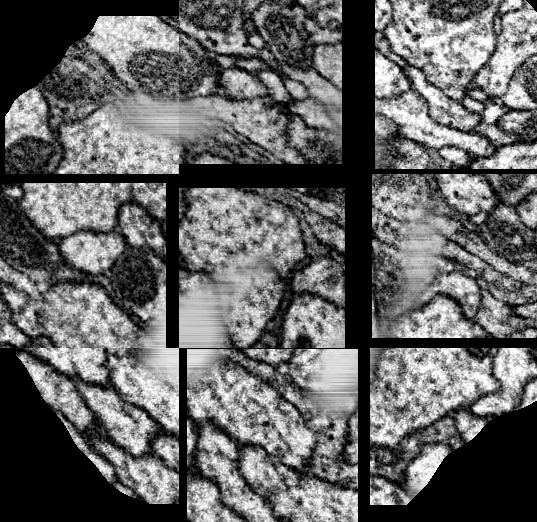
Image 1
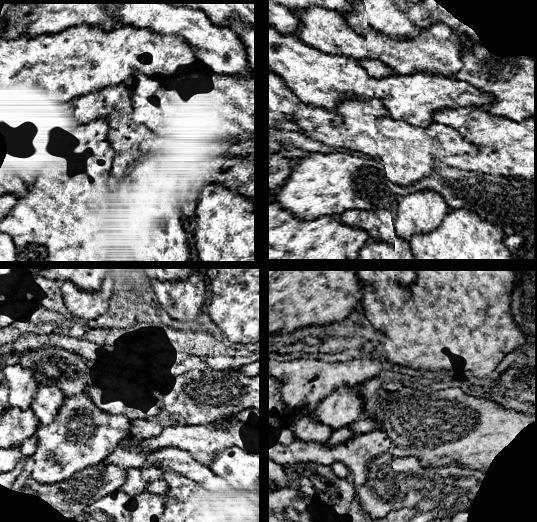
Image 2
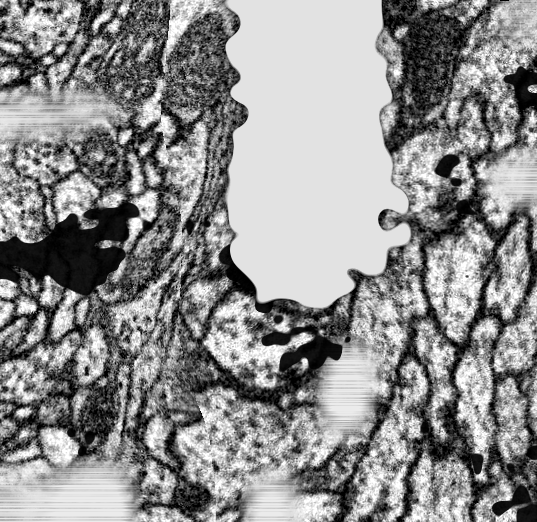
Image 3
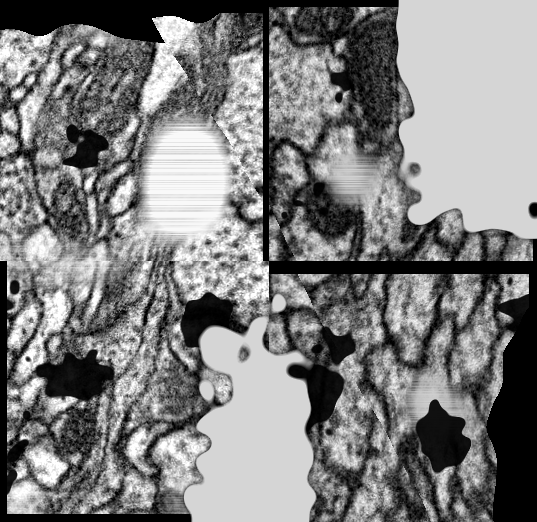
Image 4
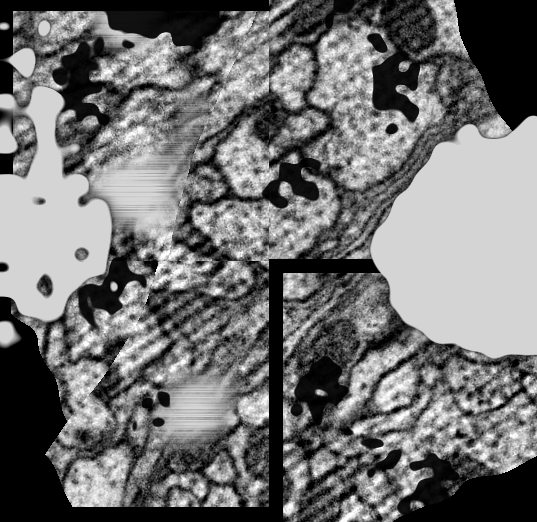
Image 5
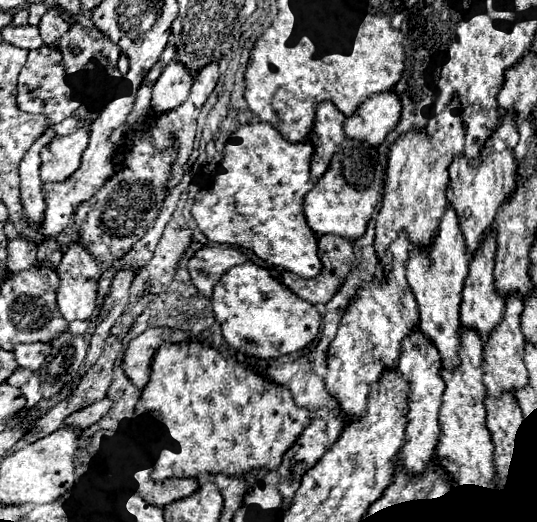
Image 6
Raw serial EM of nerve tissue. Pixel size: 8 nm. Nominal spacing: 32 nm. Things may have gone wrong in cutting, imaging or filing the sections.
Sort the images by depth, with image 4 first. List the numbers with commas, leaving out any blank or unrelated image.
4, 3, 1, 2, 6, 5

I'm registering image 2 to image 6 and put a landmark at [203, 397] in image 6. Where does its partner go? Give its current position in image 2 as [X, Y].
[76, 223]

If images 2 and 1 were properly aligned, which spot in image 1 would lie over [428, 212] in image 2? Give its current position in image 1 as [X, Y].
[82, 250]

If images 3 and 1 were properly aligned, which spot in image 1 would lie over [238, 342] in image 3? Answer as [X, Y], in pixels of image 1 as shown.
[322, 337]

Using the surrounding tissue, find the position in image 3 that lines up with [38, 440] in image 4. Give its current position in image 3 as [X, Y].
[57, 416]

